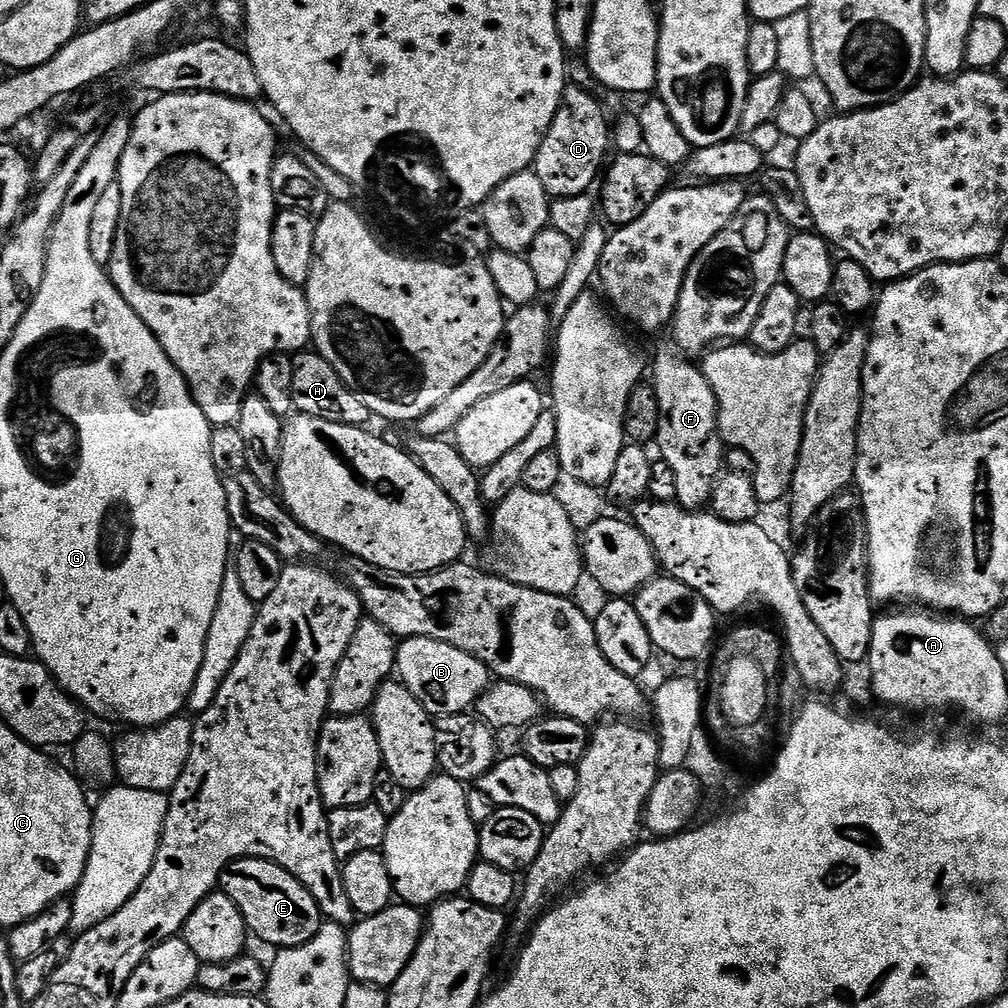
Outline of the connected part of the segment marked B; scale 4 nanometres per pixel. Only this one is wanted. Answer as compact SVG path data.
M410 636L399 641L396 672L399 683L408 687L410 694L422 702L433 718L467 713L490 687L489 670L477 656L425 636Z

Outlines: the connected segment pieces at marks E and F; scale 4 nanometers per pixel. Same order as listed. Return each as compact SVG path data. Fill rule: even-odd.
M255 858L234 860L221 872L219 887L231 898L234 906L238 906L249 933L255 939L257 936L264 944L273 944L273 949L297 948L306 942L310 942L310 938L314 938L314 934L318 934L322 917L314 898L302 886L302 882L295 880L285 868L274 862Z
M667 342L656 352L656 361L650 364L650 380L658 394L660 403L660 429L655 438L655 443L660 444L659 455L674 470L674 478L678 482L678 494L675 503L681 508L700 510L711 501L712 491L716 485L722 469L726 464L726 445L720 438L720 426L716 410L716 395L706 382L703 371L696 368L678 351L676 345Z

